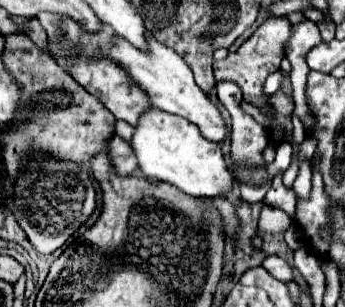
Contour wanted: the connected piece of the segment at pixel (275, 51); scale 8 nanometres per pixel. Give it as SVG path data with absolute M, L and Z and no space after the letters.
M268 17L256 29L256 33L240 45L240 49L236 53L230 53L224 61L214 63L214 79L216 81L234 81L234 83L238 83L238 87L244 95L244 101L250 103L250 105L256 105L258 101L264 103L266 97L262 93L262 85L264 85L264 81L270 73L278 71L280 61L284 57L284 45L290 37L290 29L292 29L292 25L286 17Z

